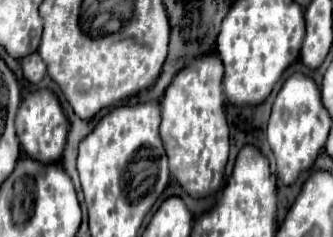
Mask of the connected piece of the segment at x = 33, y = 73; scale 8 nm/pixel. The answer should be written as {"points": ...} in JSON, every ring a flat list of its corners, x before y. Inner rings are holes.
{"points":[[32,53,22,59,22,71,30,83,38,83,46,75,46,65,42,63,38,53]]}

